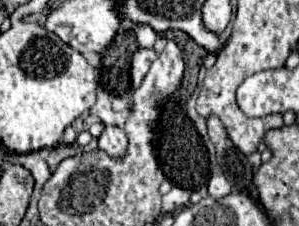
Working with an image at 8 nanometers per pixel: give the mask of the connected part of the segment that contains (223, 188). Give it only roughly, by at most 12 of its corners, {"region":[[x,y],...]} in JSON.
{"region":[[215,172],[207,182],[213,198],[223,198],[231,192],[223,172]]}

